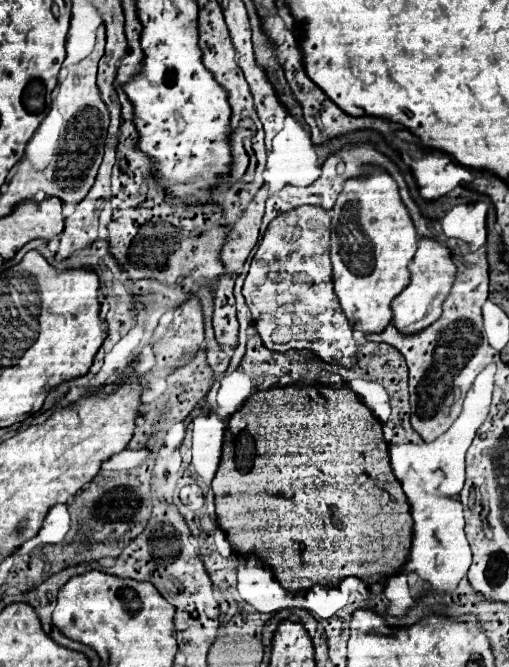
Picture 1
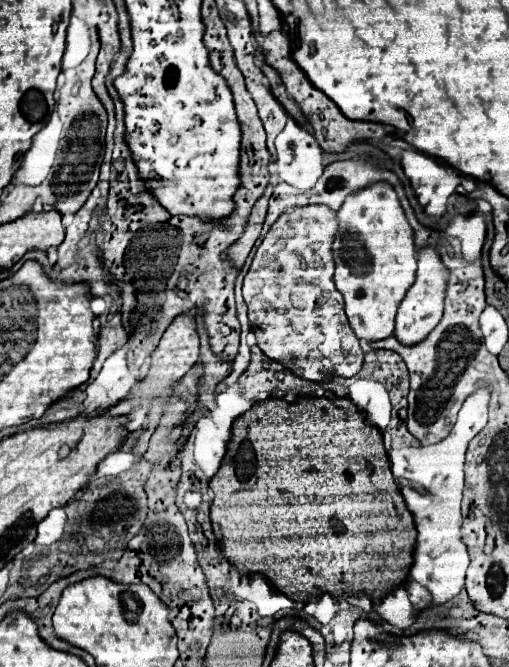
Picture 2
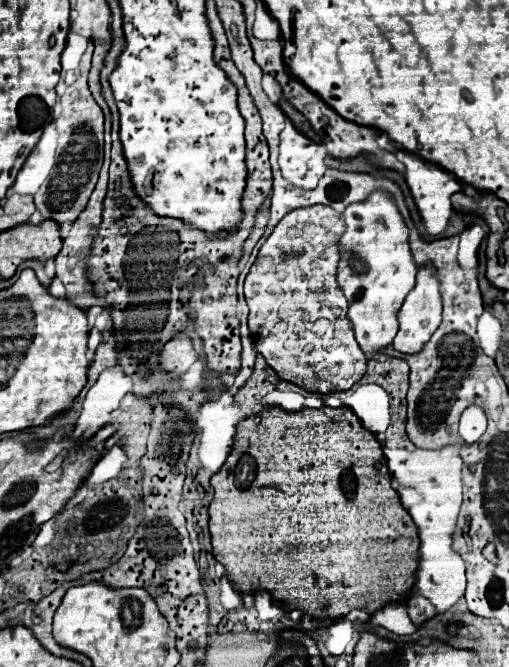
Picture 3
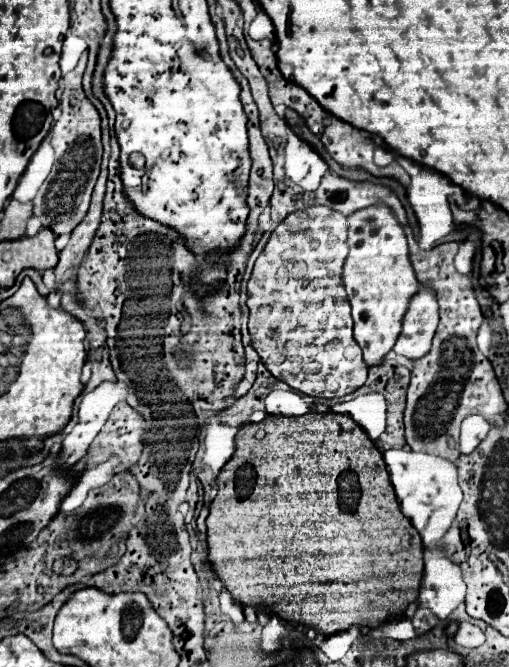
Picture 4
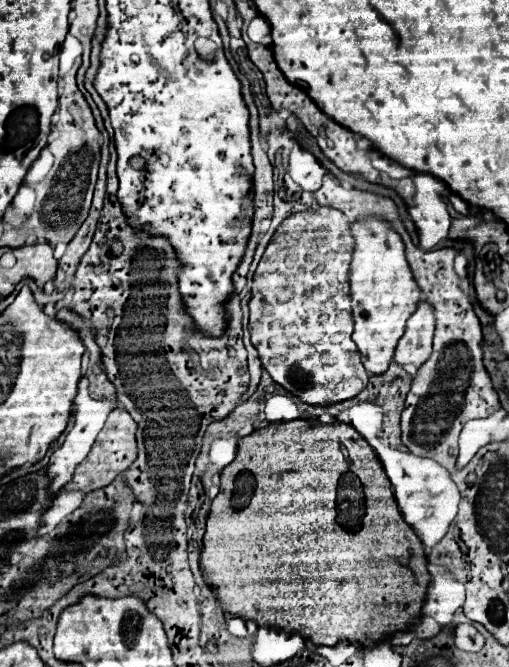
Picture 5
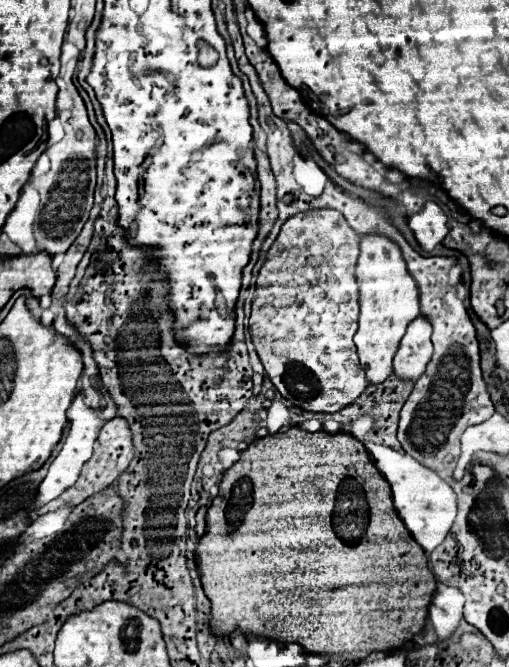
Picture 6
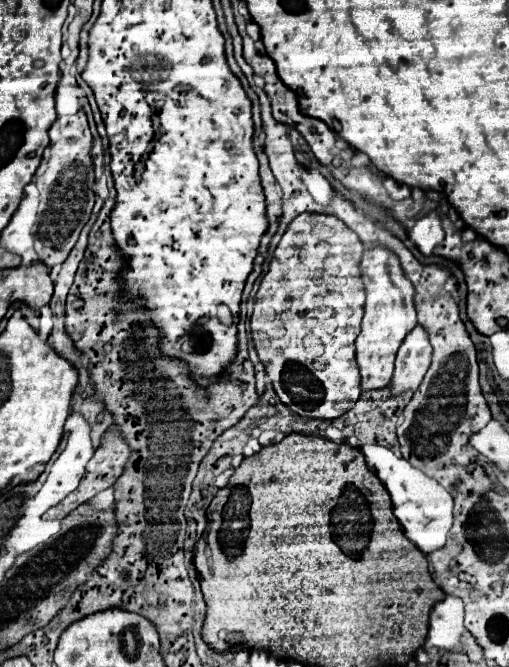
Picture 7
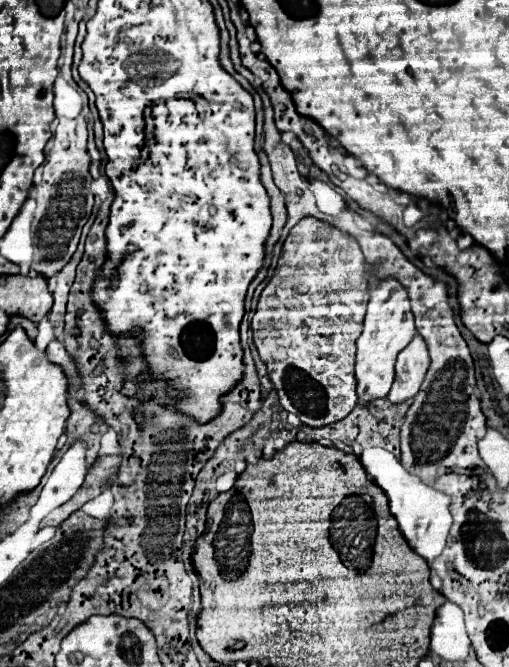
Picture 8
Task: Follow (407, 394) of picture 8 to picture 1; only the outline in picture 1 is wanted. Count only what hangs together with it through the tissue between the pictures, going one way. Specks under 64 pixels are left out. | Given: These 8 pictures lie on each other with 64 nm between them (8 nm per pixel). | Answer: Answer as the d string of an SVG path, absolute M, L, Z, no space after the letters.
M422 238L418 242L418 250L416 250L414 260L410 264L410 272L412 272L412 282L392 302L394 324L406 336L412 336L412 334L418 334L418 332L426 330L430 324L434 324L440 318L442 304L444 304L444 300L446 300L446 296L452 288L452 282L454 282L456 266L452 264L450 252L444 248L444 244L440 244L436 240Z

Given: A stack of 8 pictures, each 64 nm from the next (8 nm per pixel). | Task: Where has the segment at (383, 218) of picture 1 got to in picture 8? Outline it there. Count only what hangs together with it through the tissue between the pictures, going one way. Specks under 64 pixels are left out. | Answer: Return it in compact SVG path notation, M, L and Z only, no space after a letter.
M370 276L370 302L364 320L364 330L356 340L356 394L358 404L366 406L372 400L388 396L394 382L394 364L398 354L416 336L414 316L410 310L408 294L398 280L376 280Z

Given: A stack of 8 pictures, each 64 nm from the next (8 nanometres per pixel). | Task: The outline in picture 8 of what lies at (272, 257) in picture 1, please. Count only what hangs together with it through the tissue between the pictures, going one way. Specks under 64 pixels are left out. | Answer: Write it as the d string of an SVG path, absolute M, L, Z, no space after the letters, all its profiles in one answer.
M316 218L300 220L286 238L274 278L260 296L258 310L252 318L252 332L282 408L296 414L304 426L330 426L346 418L356 406L356 380L352 368L356 338L362 332L368 300L368 272L356 240Z

